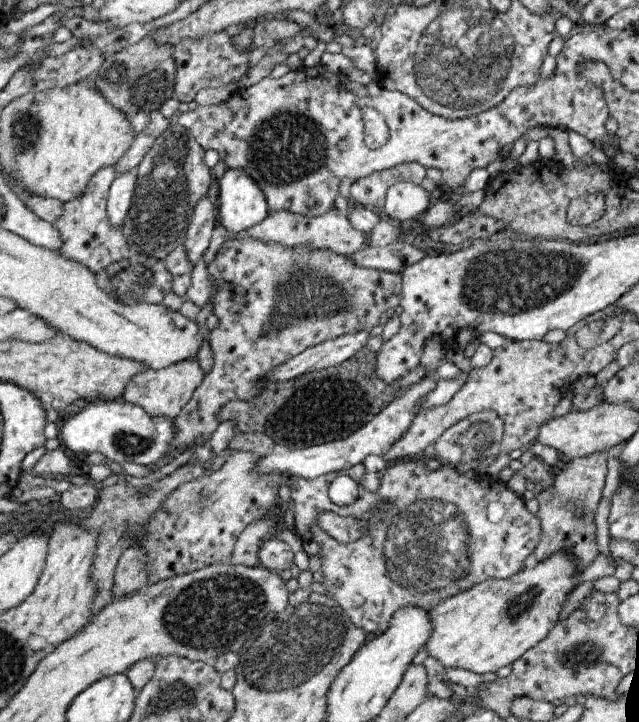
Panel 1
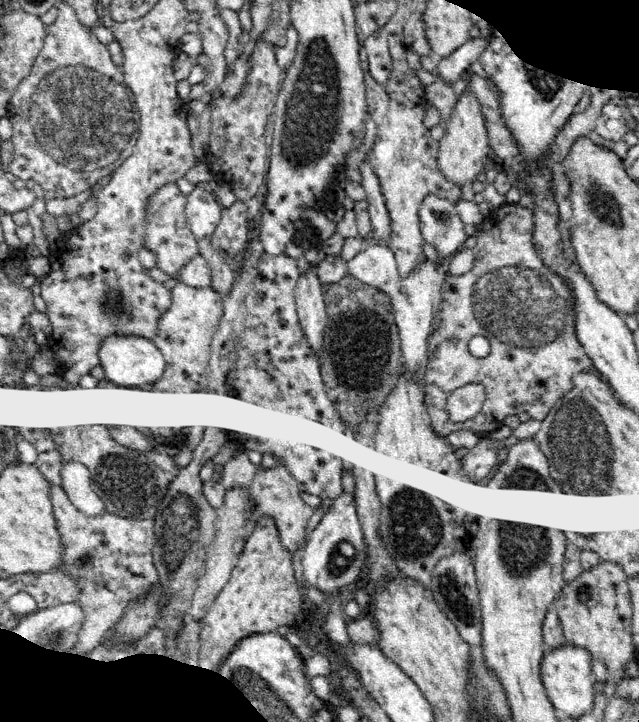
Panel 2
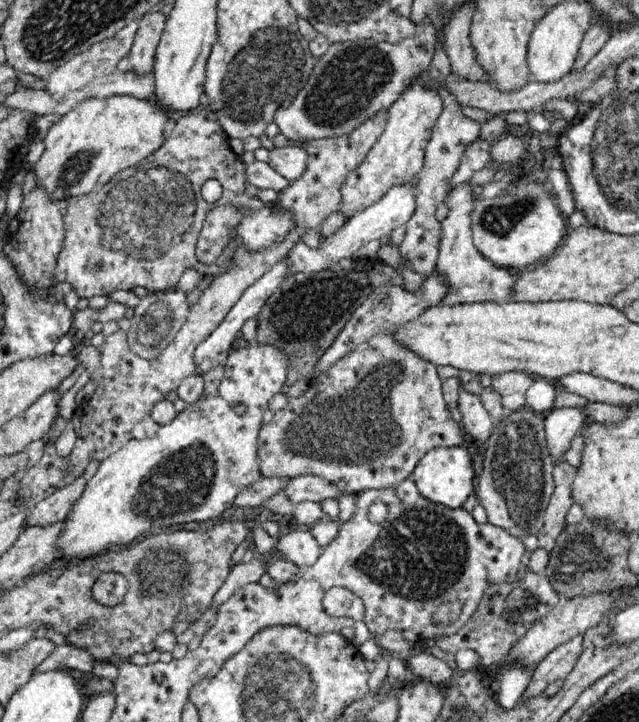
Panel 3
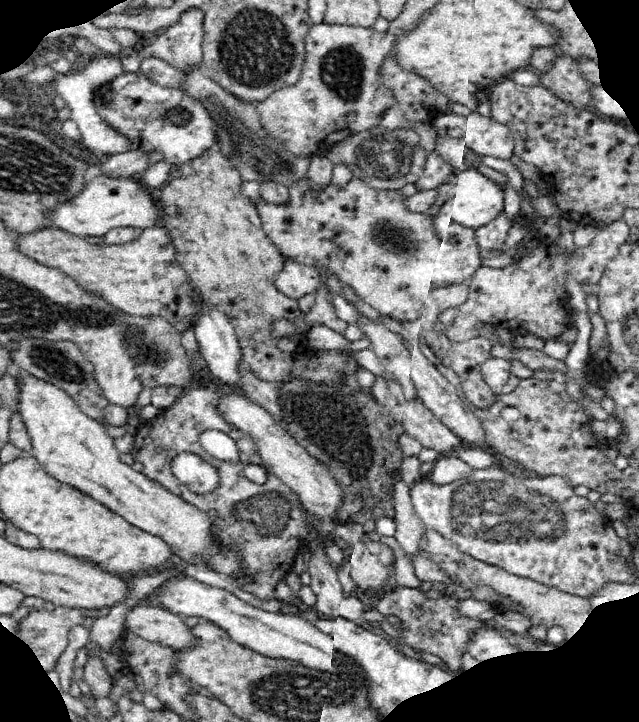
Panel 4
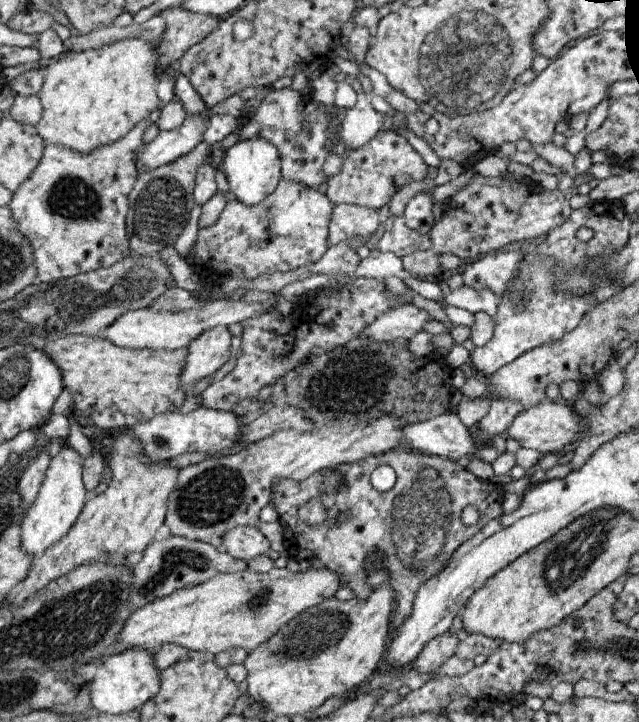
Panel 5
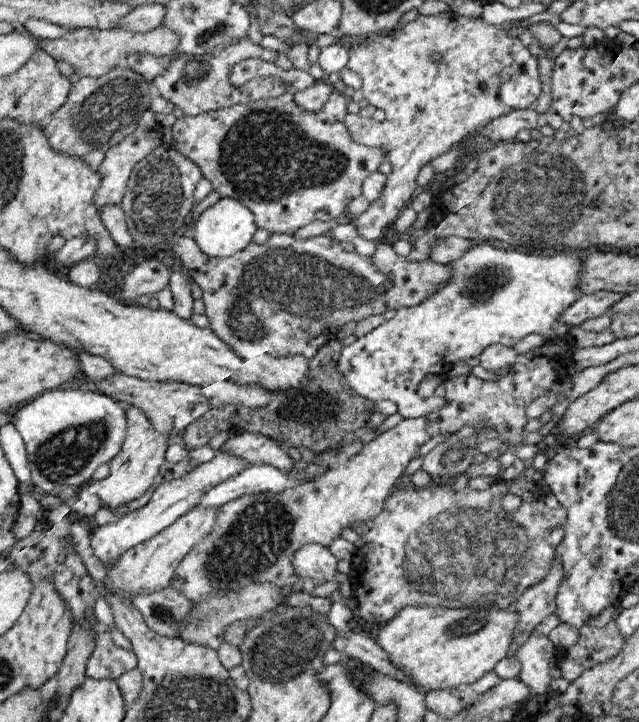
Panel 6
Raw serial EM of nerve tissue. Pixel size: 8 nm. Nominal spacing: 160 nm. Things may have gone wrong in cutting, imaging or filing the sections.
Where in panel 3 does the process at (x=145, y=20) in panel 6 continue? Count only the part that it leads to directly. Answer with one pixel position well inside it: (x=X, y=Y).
(x=556, y=665)

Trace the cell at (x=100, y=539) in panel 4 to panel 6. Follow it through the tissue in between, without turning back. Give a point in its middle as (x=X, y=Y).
(x=282, y=654)

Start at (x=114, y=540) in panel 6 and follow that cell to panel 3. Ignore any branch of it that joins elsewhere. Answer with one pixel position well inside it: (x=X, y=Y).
(x=392, y=210)

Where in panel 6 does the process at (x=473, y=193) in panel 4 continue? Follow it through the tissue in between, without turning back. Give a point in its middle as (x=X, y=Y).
(x=228, y=227)

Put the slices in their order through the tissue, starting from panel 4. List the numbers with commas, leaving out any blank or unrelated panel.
4, 5, 2, 1, 3, 6

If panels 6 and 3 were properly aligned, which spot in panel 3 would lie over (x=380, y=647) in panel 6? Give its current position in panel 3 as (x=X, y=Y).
(x=181, y=98)

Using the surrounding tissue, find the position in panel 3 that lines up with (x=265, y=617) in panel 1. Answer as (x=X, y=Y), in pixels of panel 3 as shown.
(x=293, y=101)

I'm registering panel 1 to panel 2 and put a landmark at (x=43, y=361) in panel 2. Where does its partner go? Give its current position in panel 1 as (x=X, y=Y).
(x=213, y=102)

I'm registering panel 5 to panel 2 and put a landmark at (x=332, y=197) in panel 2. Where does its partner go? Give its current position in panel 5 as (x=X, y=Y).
(x=469, y=322)

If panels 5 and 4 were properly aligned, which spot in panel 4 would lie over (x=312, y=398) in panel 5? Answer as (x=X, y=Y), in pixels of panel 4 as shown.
(x=282, y=384)

